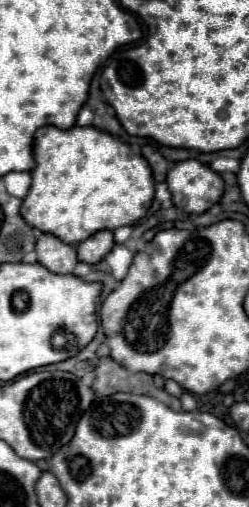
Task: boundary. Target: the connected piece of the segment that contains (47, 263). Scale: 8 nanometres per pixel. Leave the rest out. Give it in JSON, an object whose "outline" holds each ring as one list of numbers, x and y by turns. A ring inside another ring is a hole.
{"outline":[[43,233,43,237,37,239,35,251,37,251,37,261,53,273,61,273,61,275,73,273,75,265,79,263,77,249,49,233]]}

